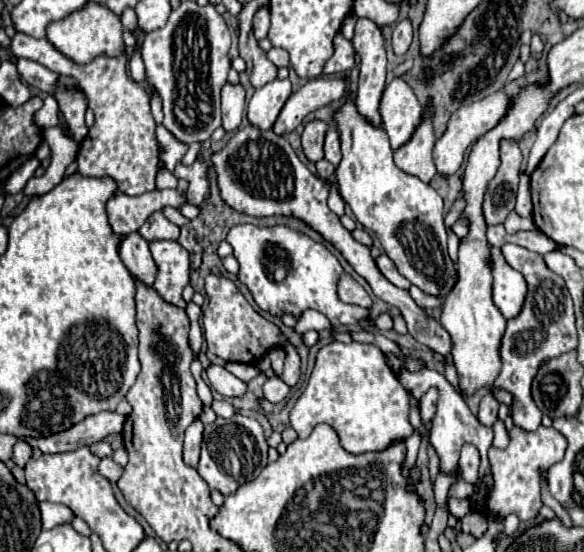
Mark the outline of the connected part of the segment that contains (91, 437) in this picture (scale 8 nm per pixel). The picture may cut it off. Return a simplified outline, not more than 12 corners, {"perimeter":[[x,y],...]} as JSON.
{"perimeter":[[99,412],[67,432],[27,442],[71,452],[123,430],[125,416]]}

